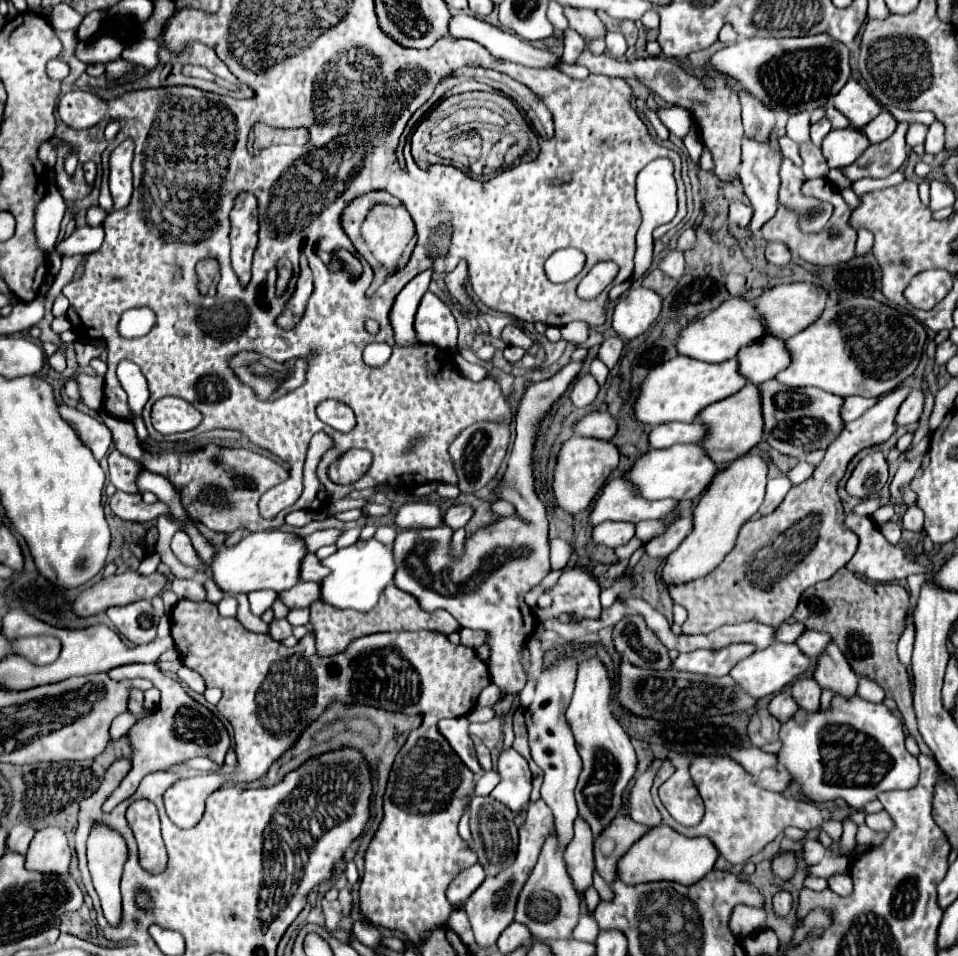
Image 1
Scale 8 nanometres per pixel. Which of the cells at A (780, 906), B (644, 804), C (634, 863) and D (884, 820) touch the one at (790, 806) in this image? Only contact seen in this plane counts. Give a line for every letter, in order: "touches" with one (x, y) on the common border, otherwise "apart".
A: apart
B: touches (651, 793)
C: touches (693, 836)
D: apart

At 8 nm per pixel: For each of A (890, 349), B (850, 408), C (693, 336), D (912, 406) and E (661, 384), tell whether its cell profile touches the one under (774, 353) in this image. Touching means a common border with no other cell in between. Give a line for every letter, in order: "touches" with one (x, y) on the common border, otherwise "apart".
A: touches (790, 359)
B: apart
C: touches (751, 343)
D: apart
E: touches (740, 371)

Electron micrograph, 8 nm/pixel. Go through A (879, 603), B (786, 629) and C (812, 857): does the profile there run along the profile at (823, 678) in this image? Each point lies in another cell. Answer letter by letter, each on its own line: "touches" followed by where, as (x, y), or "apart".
A: touches (845, 658)
B: apart
C: apart

